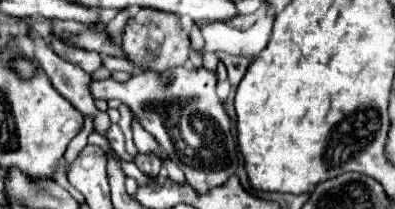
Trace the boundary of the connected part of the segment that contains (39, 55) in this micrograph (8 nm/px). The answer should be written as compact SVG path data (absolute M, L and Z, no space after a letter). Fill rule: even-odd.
M35 38L33 58L45 70L53 88L63 98L67 98L81 114L93 114L97 132L103 134L111 126L109 116L105 112L97 112L91 96L87 96L87 80L91 78L87 72L83 72L81 68L75 68L73 64L59 60L59 56L55 56L51 48L47 48L47 40L43 38Z

